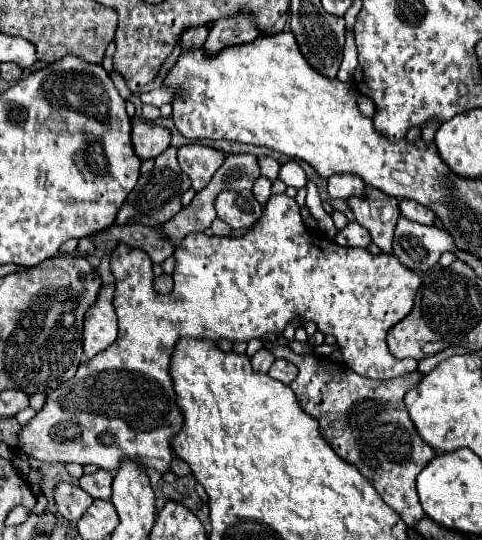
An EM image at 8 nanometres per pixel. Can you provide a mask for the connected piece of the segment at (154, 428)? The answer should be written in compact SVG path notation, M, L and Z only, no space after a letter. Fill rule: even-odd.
M279 194L279 196L271 196L269 202L265 204L265 210L263 210L263 216L261 220L257 222L257 226L241 236L241 238L219 238L219 236L205 236L205 234L189 234L183 238L181 246L177 246L175 254L175 270L173 270L173 290L165 296L157 294L153 290L153 263L147 256L147 252L139 250L139 248L131 248L131 246L117 246L111 254L111 270L113 270L113 276L115 276L115 310L117 310L117 316L119 316L119 338L107 348L103 350L101 354L97 354L95 358L83 362L77 370L77 374L69 380L69 382L63 382L61 388L57 390L51 390L47 394L47 402L43 406L43 410L37 412L37 416L27 424L23 426L23 430L19 432L19 438L21 438L21 444L19 448L25 450L25 454L33 456L33 458L39 458L43 462L77 462L77 464L95 464L103 470L119 470L119 464L125 460L125 458L131 458L135 460L139 466L143 466L145 470L153 468L157 470L161 476L169 472L169 464L173 460L173 446L171 446L171 440L175 438L177 430L181 430L183 426L183 414L177 406L177 394L175 394L175 388L173 388L173 380L171 380L171 374L169 374L169 364L171 364L171 356L173 356L173 350L177 346L177 342L181 338L205 338L205 340L219 340L219 338L225 338L229 342L247 342L247 340L253 340L253 338L265 338L267 334L275 334L275 336L281 336L283 330L287 328L287 324L299 320L303 322L303 326L307 322L315 322L319 332L323 334L331 334L335 336L337 344L339 344L339 350L343 354L343 360L345 364L361 374L361 376L367 376L367 378L377 378L377 380L389 380L389 378L397 378L405 372L413 372L417 368L417 360L393 360L389 350L387 350L387 342L385 342L385 336L387 336L387 330L391 326L395 326L401 318L405 318L413 306L413 300L415 300L415 294L419 290L419 284L421 284L421 278L401 266L401 262L397 262L397 258L393 258L393 254L379 254L379 256L373 256L369 254L365 248L345 248L345 246L337 246L335 242L331 242L321 230L309 230L301 216L299 216L299 206L293 198L289 198L287 194Z

